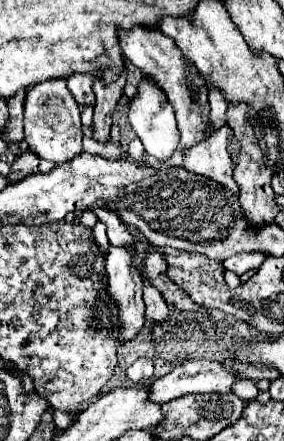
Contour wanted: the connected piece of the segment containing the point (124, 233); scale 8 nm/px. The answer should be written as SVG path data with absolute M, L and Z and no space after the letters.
M93 209L93 213L107 225L107 237L111 245L135 245L135 237L129 233L129 229L121 223L121 219L115 213L109 213L105 209Z

